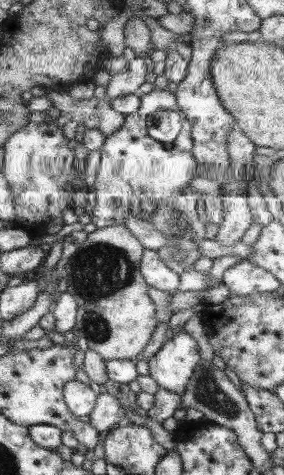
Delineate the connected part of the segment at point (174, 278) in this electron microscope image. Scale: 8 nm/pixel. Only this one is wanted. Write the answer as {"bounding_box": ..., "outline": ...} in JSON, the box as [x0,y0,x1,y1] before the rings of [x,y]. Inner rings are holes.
{"bounding_box":[139,250,180,293],"outline":[[[143,250],[139,267],[141,275],[145,278],[145,282],[152,289],[172,293],[178,290],[180,285],[180,276],[170,268],[157,256],[154,250]]]}

